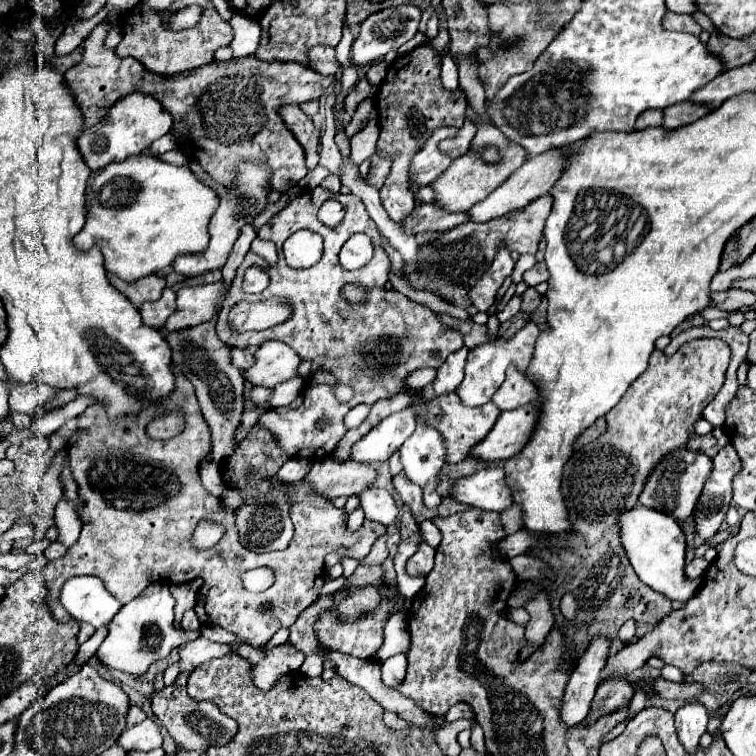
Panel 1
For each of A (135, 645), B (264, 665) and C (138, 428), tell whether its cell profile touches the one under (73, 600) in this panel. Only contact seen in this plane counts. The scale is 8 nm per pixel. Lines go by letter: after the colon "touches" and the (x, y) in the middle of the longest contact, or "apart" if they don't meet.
A: touches (115, 615)
B: apart
C: touches (81, 575)

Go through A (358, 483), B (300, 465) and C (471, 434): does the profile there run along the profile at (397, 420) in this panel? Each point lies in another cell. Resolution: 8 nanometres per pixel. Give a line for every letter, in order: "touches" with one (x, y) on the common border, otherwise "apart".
A: touches (358, 462)
B: apart
C: touches (413, 411)

